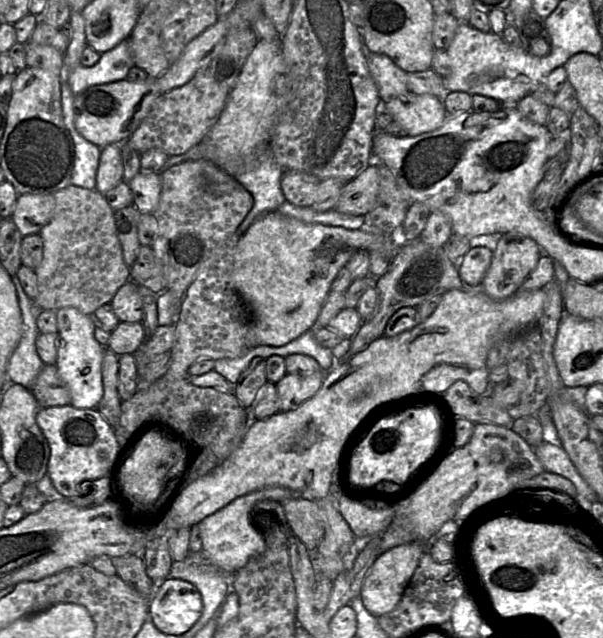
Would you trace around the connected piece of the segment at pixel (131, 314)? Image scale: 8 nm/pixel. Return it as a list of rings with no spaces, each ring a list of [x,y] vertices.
[[[128,280],[110,302],[120,322],[142,322],[144,308],[138,284]]]

